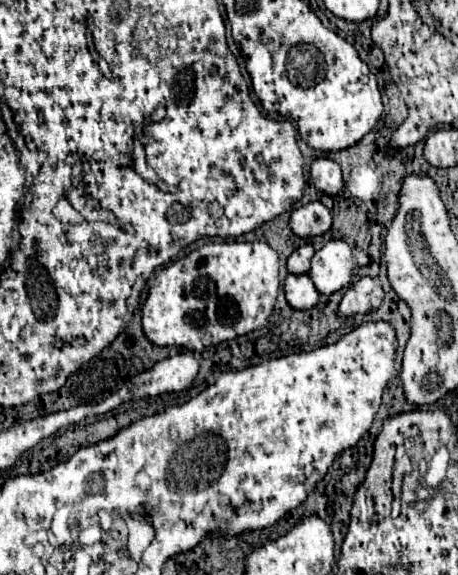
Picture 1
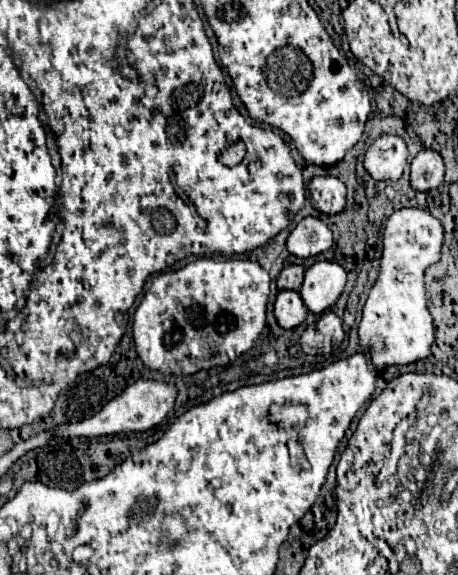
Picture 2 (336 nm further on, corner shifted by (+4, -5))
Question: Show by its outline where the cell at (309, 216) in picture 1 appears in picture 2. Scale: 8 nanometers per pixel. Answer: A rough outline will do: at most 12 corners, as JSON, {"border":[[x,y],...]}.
{"border":[[303,218],[287,238],[297,258],[317,256],[333,246],[329,226]]}

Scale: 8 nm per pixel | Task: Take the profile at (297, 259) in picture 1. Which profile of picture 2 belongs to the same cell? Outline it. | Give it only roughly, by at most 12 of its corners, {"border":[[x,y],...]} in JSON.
{"border":[[285,266],[277,278],[279,290],[299,290],[303,266]]}

